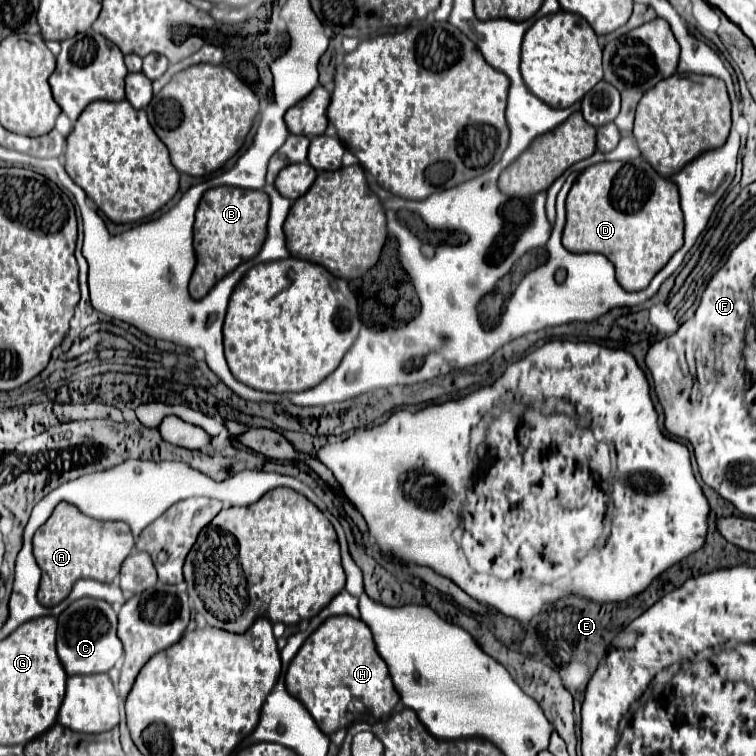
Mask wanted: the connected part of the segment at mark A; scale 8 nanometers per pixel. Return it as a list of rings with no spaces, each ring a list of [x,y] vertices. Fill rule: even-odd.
[[[60,502],[52,516],[34,534],[34,556],[42,570],[38,600],[44,606],[60,604],[80,578],[114,582],[124,558],[134,548],[134,536],[124,522],[100,522],[82,514],[76,506]]]

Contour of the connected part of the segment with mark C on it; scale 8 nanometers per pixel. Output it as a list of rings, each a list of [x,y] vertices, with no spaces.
[[[82,598],[72,602],[58,616],[58,634],[56,634],[56,648],[66,674],[72,676],[72,674],[108,672],[124,654],[122,642],[116,636],[116,626],[118,616],[108,602],[94,598]]]

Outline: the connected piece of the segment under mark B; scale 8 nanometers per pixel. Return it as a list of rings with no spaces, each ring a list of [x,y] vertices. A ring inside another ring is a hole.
[[[218,186],[210,188],[202,196],[194,224],[194,248],[198,260],[190,280],[190,296],[194,300],[204,298],[218,280],[222,280],[238,264],[254,258],[260,252],[266,240],[268,212],[270,212],[270,198],[262,190]]]

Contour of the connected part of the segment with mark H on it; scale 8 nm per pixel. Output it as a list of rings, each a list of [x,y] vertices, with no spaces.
[[[334,616],[328,618],[300,648],[300,652],[294,656],[294,660],[288,666],[286,672],[286,688],[292,696],[296,696],[306,710],[312,714],[312,718],[316,720],[318,728],[324,734],[334,734],[340,728],[348,728],[354,722],[360,720],[368,720],[370,716],[380,720],[382,716],[390,714],[394,710],[394,706],[400,702],[398,692],[394,690],[394,684],[390,680],[386,662],[378,656],[374,640],[372,640],[372,632],[370,628],[362,622],[356,620],[352,616]]]

